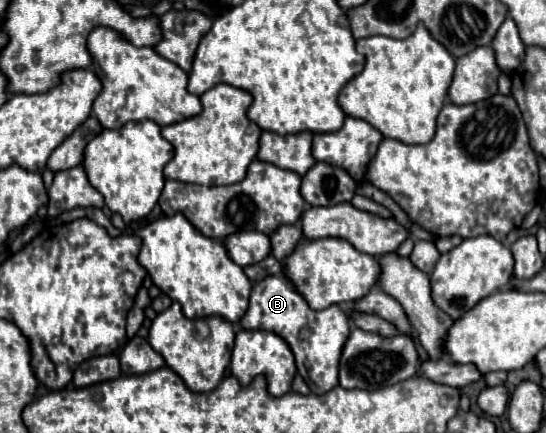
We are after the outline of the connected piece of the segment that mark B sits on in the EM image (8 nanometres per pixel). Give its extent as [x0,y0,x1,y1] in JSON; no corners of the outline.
[240,275,350,395]

